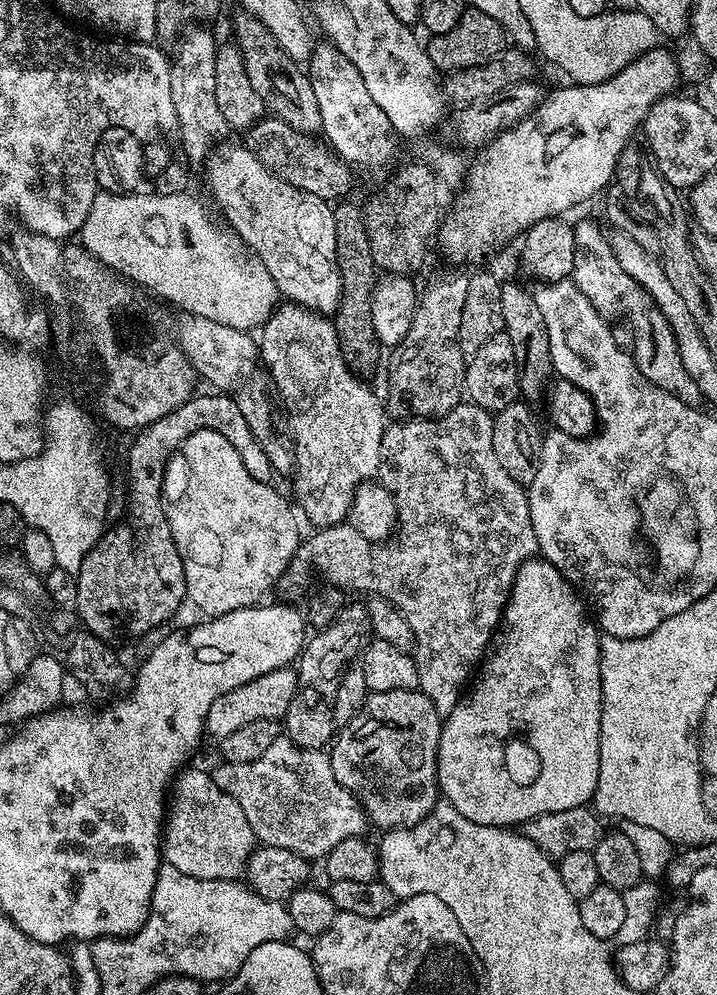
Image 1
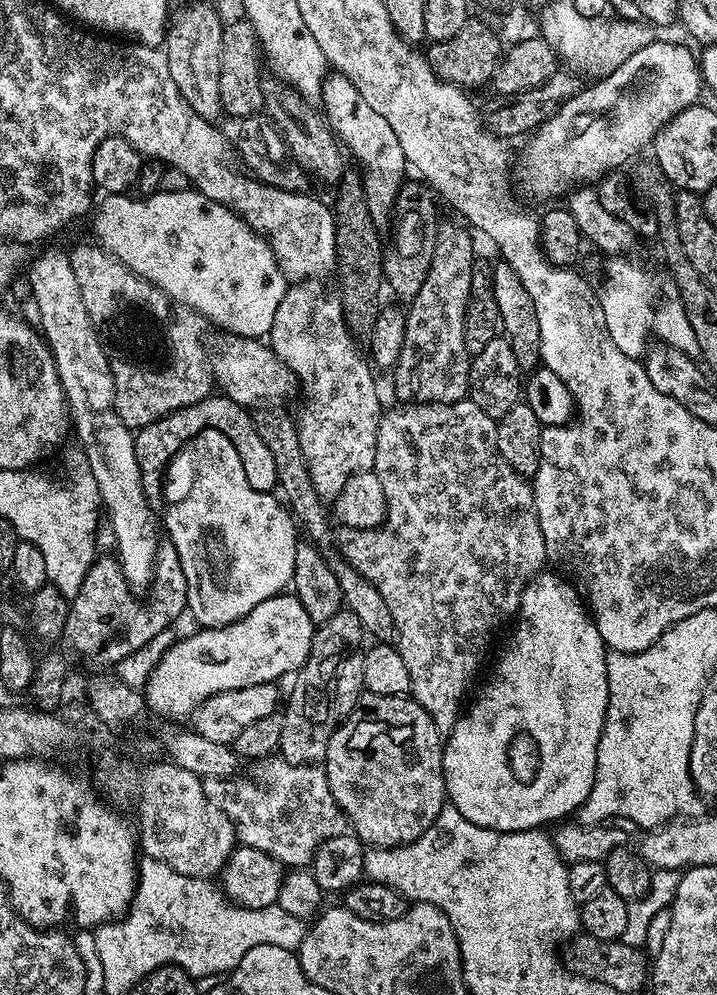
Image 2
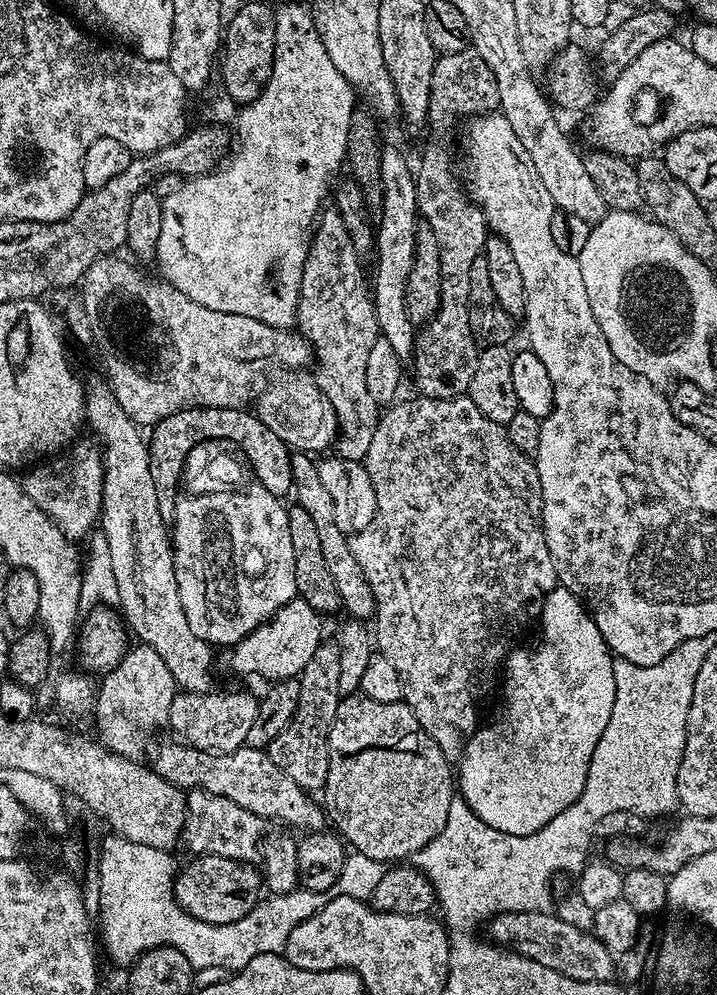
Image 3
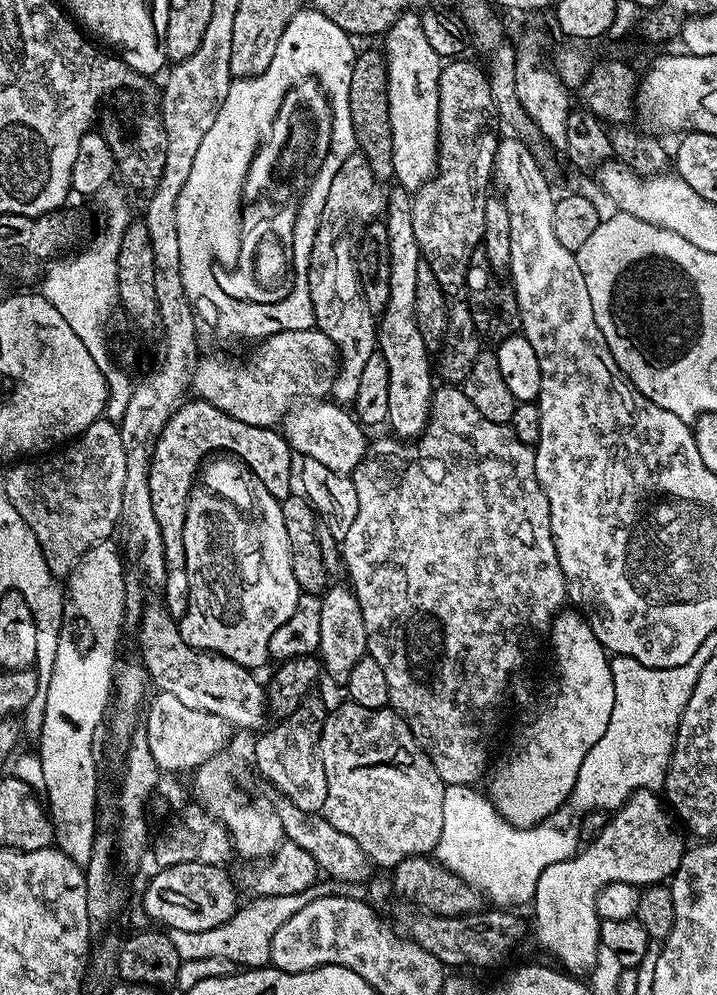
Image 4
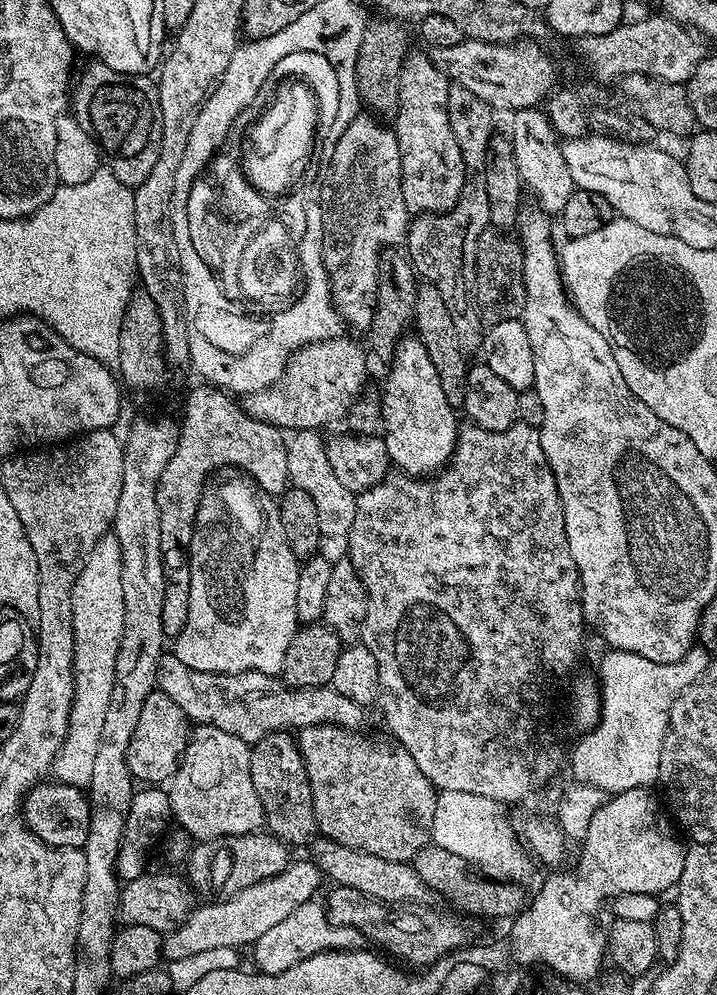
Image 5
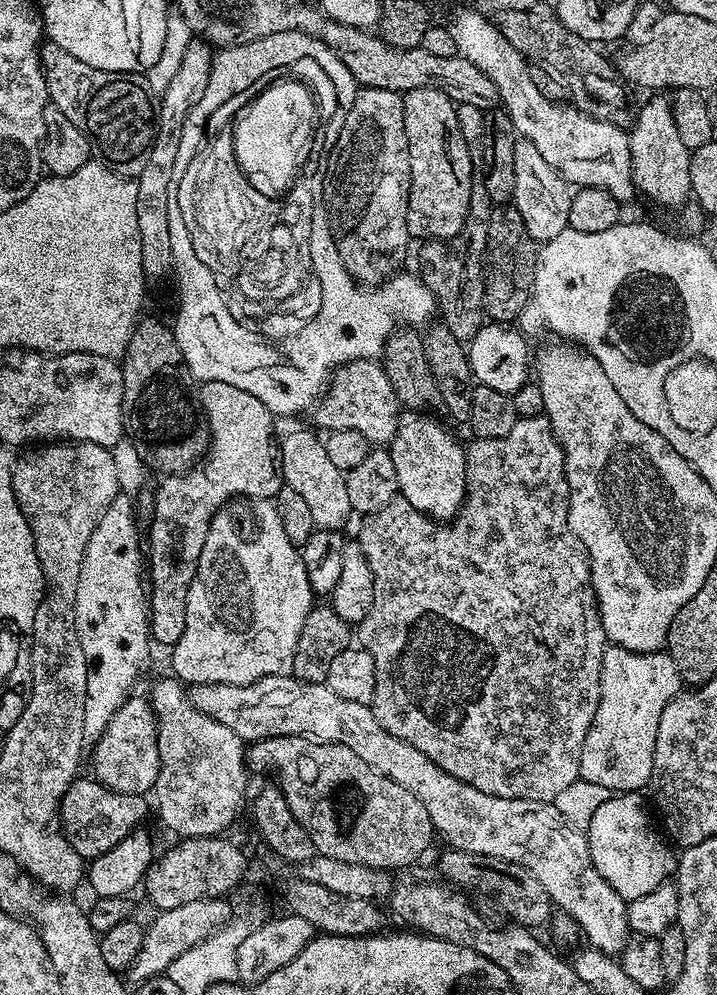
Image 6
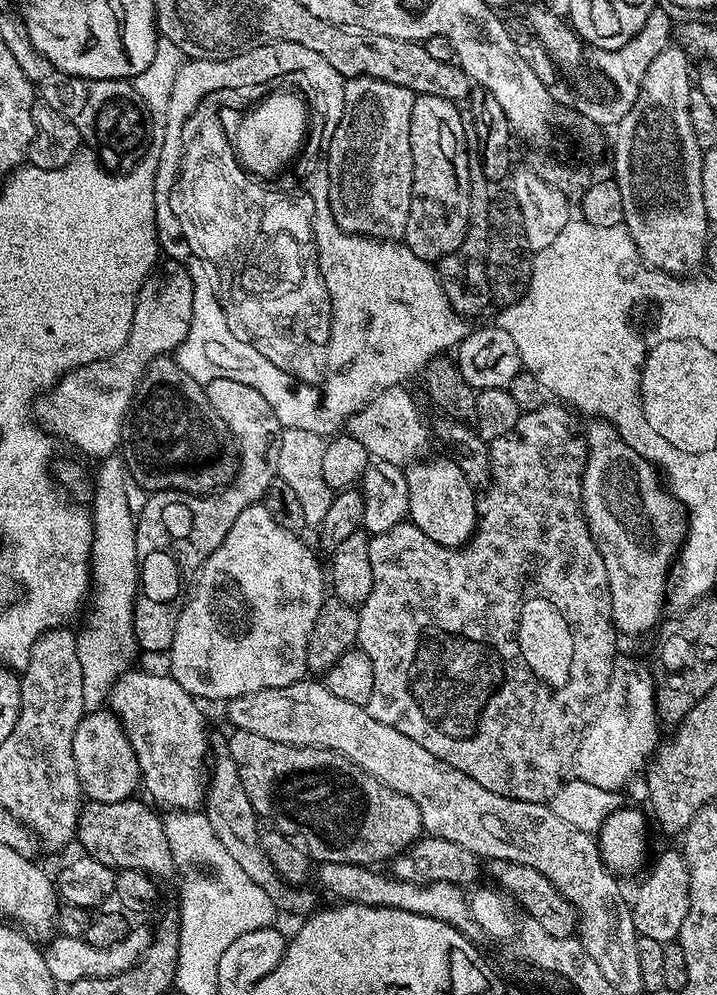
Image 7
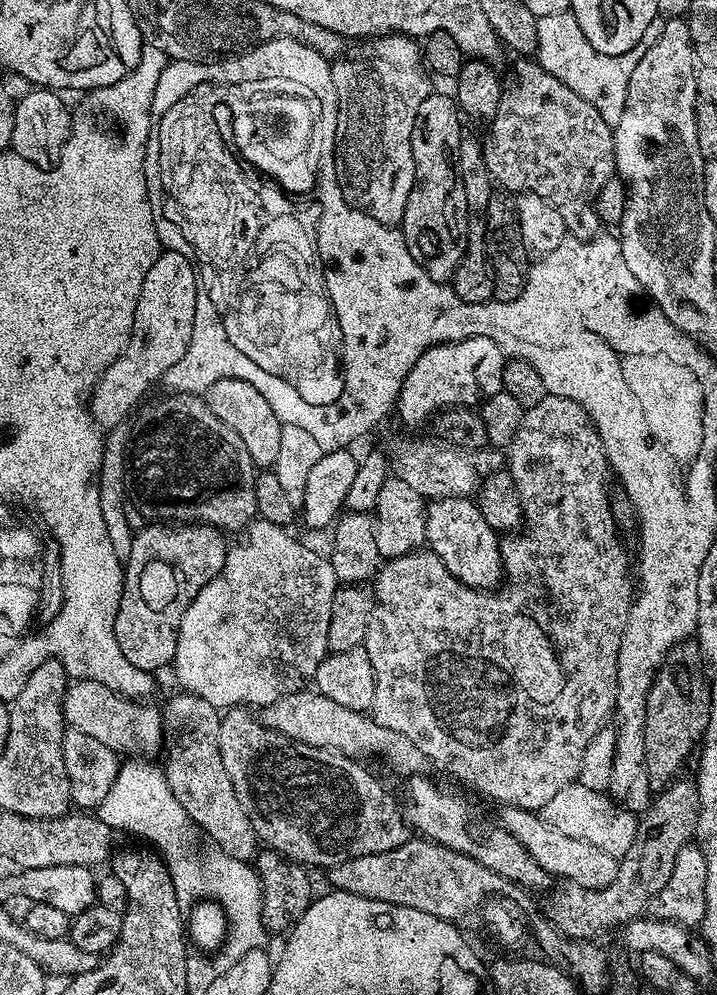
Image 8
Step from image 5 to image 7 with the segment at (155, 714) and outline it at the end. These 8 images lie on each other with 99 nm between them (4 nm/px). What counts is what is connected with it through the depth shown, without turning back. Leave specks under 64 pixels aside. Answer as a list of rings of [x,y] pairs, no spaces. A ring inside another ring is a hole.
[[[92,710],[85,714],[80,719],[78,730],[74,732],[72,749],[74,750],[74,770],[78,774],[81,793],[91,803],[105,804],[106,802],[122,802],[123,800],[129,799],[135,793],[132,792],[135,788],[139,789],[141,787],[140,767],[136,761],[132,744],[124,732],[124,727],[120,725],[119,718],[111,711]]]

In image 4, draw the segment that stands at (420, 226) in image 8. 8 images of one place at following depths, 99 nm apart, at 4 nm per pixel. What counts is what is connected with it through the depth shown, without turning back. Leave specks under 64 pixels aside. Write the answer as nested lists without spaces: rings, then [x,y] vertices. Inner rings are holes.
[[[403,12],[383,33],[382,51],[388,62],[388,101],[390,102],[390,134],[394,138],[392,151],[392,176],[399,187],[415,194],[424,184],[430,183],[440,166],[440,122],[438,118],[438,82],[442,57],[430,46],[426,33],[422,30],[420,12]]]

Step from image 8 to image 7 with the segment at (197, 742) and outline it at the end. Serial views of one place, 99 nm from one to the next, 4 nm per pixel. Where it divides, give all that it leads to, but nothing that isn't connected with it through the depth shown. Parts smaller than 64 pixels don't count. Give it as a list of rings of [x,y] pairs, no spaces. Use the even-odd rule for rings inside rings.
[[[220,742],[220,745],[217,746],[215,745],[214,748],[215,756],[216,756],[216,761],[215,756],[214,759],[211,761],[210,764],[210,775],[207,777],[206,780],[206,791],[204,794],[204,803],[202,805],[202,811],[205,816],[207,816],[208,821],[210,822],[210,826],[214,826],[214,834],[218,834],[218,838],[220,841],[222,841],[222,846],[226,846],[226,854],[230,854],[230,858],[234,858],[234,862],[238,862],[238,866],[242,866],[242,871],[247,874],[248,877],[250,877],[251,880],[256,883],[258,886],[262,886],[262,890],[266,890],[266,894],[270,894],[270,898],[274,902],[274,906],[279,910],[281,913],[284,912],[289,912],[290,915],[292,916],[300,916],[299,918],[307,918],[312,915],[313,912],[317,911],[318,908],[318,903],[316,904],[316,896],[314,893],[311,892],[310,889],[308,889],[308,886],[293,886],[290,884],[287,884],[283,878],[278,874],[278,870],[274,870],[274,862],[270,862],[270,858],[266,854],[266,850],[262,847],[260,844],[260,841],[258,839],[262,828],[261,825],[256,825],[258,823],[258,817],[256,814],[256,811],[254,810],[254,806],[250,806],[250,798],[246,798],[246,790],[242,790],[242,778],[238,778],[238,766],[234,766],[234,758],[230,753],[228,752],[228,745],[227,743]]]

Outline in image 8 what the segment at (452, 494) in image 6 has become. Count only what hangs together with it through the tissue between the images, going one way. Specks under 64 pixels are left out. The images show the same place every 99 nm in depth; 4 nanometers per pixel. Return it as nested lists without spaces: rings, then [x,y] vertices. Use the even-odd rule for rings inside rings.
[[[451,496],[431,501],[426,508],[424,539],[430,551],[442,558],[446,570],[466,586],[492,590],[505,579],[500,557],[501,537],[488,525],[486,518],[482,518],[475,499]]]

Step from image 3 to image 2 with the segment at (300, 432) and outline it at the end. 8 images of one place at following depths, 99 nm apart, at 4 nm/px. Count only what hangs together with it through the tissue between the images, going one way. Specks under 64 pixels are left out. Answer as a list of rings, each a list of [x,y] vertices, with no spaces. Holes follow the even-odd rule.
[[[231,334],[223,338],[225,340],[220,344],[220,353],[217,356],[215,353],[214,363],[211,365],[215,387],[223,395],[253,409],[260,408],[263,404],[284,404],[288,396],[297,395],[295,374],[288,369],[286,362],[282,362],[282,358],[273,354],[267,343]]]

